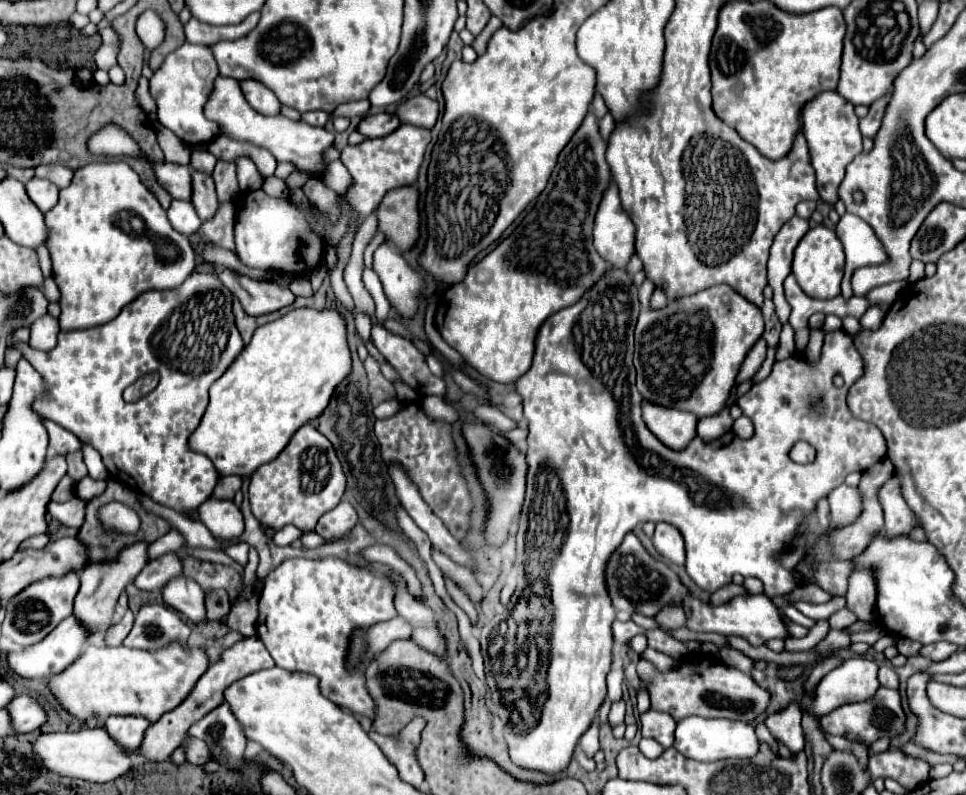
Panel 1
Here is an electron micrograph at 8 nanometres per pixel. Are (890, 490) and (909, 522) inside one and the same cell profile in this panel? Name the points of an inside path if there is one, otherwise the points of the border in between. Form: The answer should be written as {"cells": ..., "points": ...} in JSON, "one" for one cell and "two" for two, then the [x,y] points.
{"cells":"one","points":[[897,507]]}

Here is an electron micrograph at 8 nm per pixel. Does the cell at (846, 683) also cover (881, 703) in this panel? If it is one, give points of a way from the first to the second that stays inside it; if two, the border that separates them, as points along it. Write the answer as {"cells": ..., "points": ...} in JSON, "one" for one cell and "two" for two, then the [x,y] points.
{"cells":"two","points":[[819,719],[822,716],[828,715],[837,707],[851,703],[862,703],[863,701],[873,699],[880,686]]}

